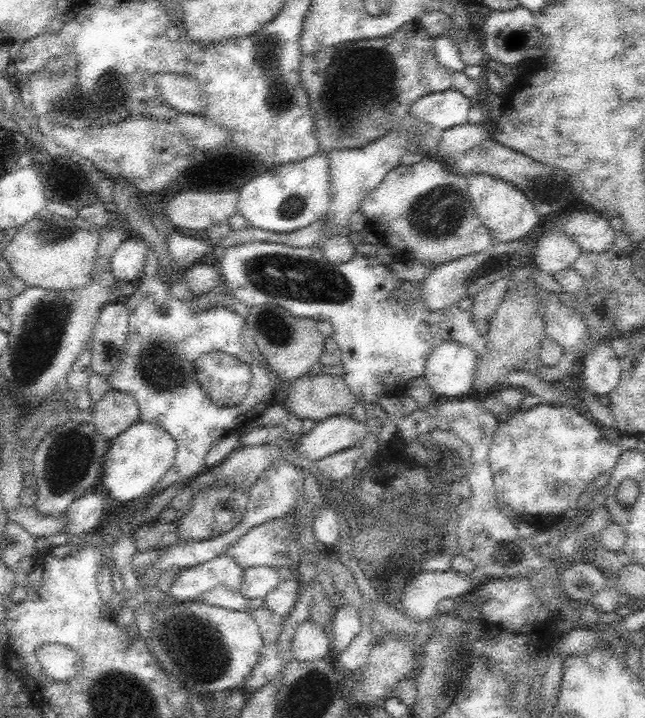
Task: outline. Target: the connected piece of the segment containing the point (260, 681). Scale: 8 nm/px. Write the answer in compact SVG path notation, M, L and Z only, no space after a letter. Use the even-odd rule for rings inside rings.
M264 645L252 670L244 677L244 691L254 692L268 684L282 670L282 661L278 645Z

